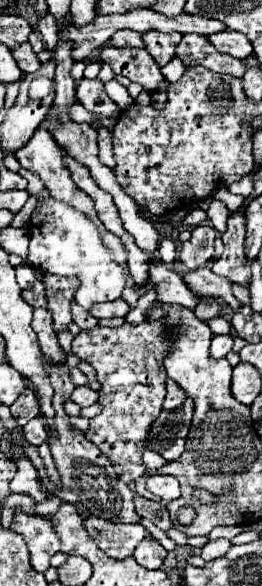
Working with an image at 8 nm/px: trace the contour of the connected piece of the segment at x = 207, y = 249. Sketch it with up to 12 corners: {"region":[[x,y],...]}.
{"region":[[195,226],[179,260],[201,268],[213,258],[217,230]]}

